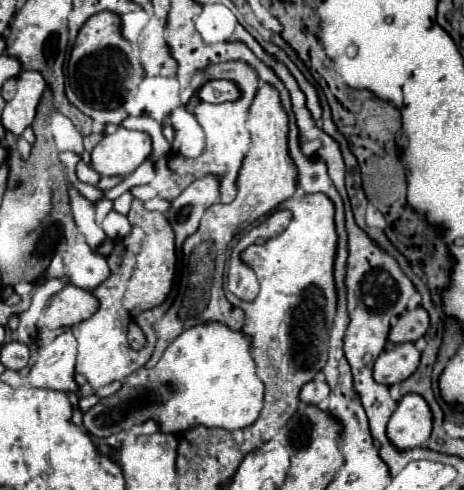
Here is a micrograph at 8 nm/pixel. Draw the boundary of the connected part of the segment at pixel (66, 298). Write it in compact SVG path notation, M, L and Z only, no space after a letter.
M67 285L57 295L53 295L51 303L45 307L43 325L49 329L71 327L89 319L97 309L99 301L97 297L93 297L91 291Z

